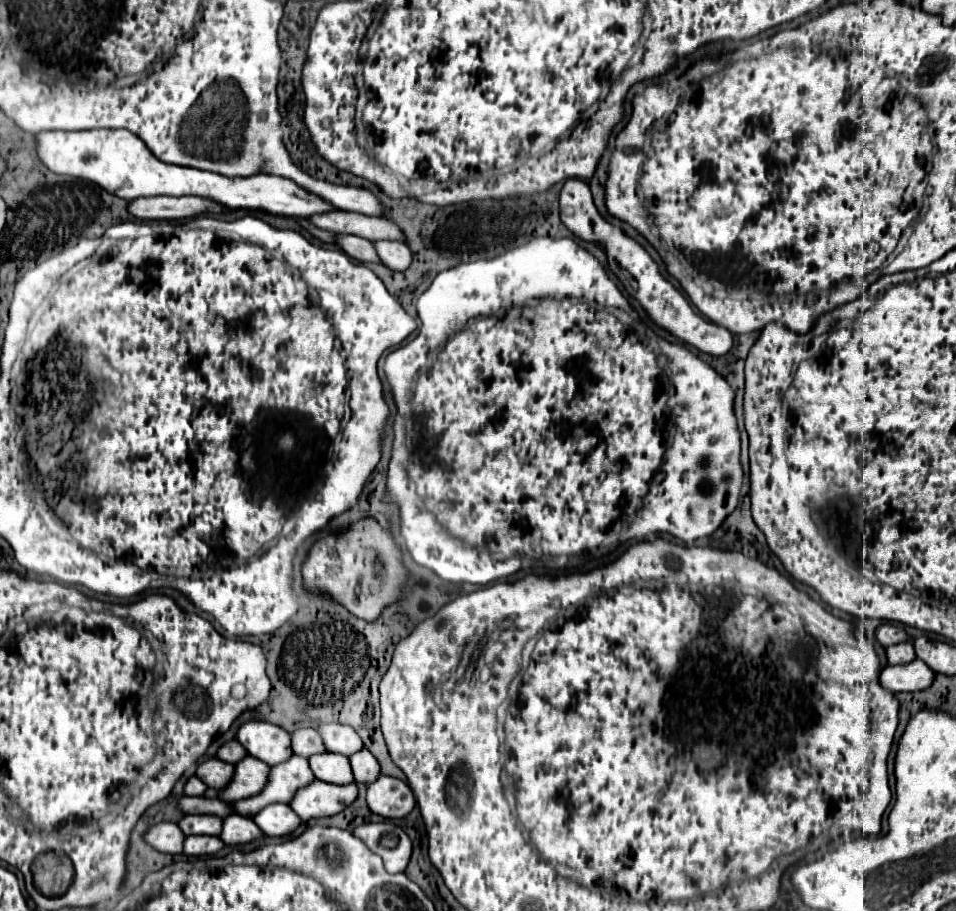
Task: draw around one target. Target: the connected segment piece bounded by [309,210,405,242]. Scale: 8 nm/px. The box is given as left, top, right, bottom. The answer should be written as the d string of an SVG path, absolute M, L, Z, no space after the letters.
M335 210L335 212L311 216L309 220L323 230L333 230L335 234L355 234L371 242L379 242L379 240L405 242L405 234L401 234L401 228L397 228L395 222L383 216L365 216L359 212Z

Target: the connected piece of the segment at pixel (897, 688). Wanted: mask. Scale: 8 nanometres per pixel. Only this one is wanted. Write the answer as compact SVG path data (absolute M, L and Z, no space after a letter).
M921 660L901 666L885 666L879 682L889 692L919 692L933 684L935 672Z

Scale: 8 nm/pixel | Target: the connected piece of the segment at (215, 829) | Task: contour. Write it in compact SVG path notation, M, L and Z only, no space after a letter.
M185 816L179 822L179 828L189 834L209 834L209 836L219 836L221 834L221 820L217 816Z

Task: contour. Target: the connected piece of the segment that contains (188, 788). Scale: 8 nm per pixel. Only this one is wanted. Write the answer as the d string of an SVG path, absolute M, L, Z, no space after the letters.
M197 776L189 778L187 784L185 784L185 794L187 794L187 796L203 796L203 794L205 794L203 782L201 782Z

